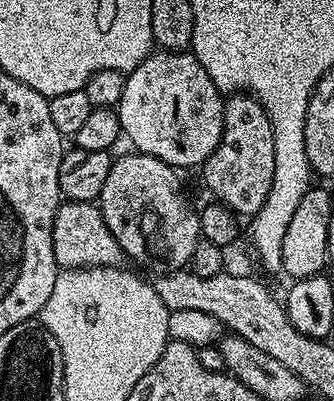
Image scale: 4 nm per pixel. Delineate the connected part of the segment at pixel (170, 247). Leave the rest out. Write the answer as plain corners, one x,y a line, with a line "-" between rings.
131,153
114,160
101,190
98,205
105,225
111,230
127,259
132,258
140,264
163,264
161,267
166,270
183,269
201,237
197,211
188,204
177,169
151,155

